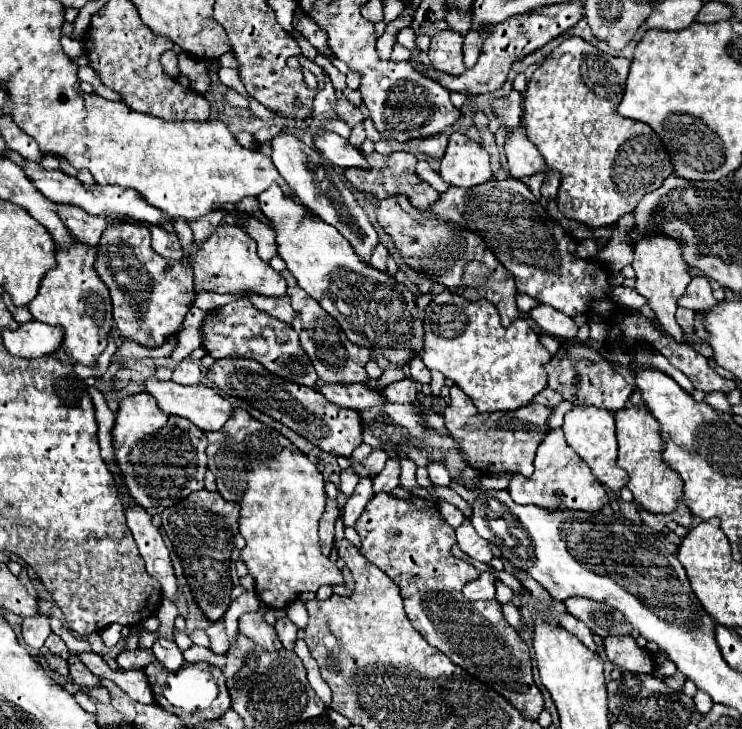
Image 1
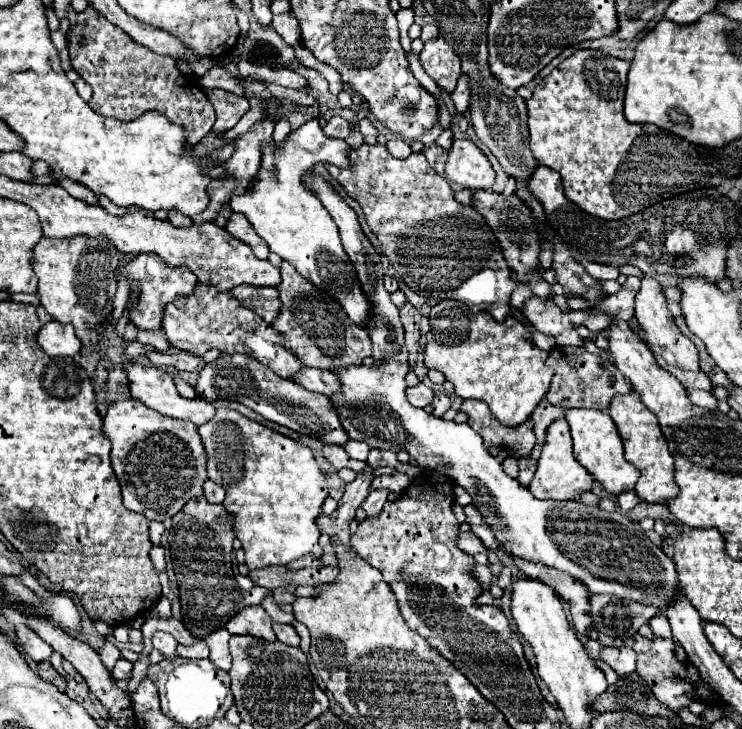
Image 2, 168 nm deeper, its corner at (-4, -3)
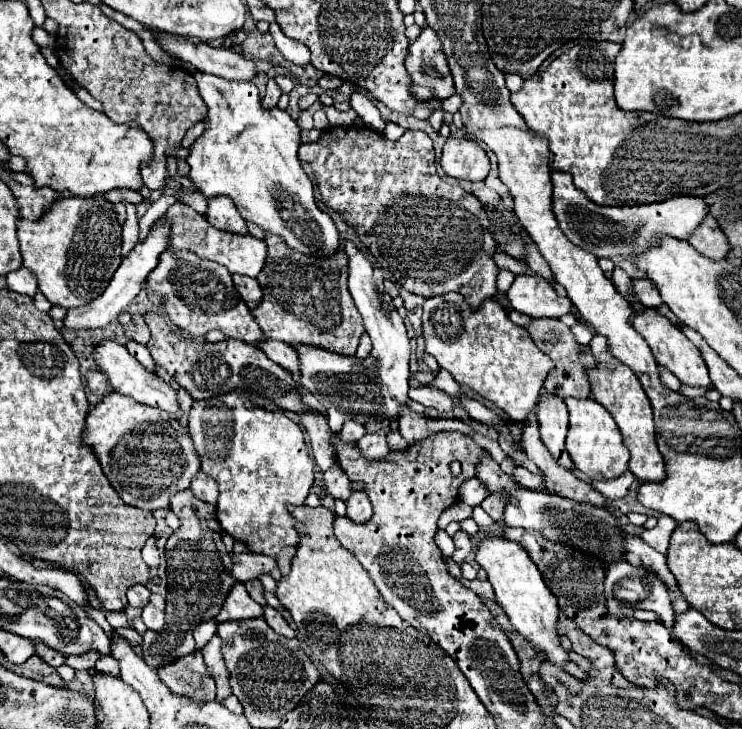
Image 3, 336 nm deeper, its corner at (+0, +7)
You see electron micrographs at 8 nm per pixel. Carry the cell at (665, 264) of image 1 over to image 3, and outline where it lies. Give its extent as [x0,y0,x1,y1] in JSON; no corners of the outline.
[632,307,710,387]

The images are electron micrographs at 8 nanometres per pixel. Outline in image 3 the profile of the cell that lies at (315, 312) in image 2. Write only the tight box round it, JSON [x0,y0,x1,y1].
[252,235,364,355]

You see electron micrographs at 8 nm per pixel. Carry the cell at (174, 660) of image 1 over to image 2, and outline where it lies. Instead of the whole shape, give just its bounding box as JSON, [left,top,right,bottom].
[152,631,176,659]

